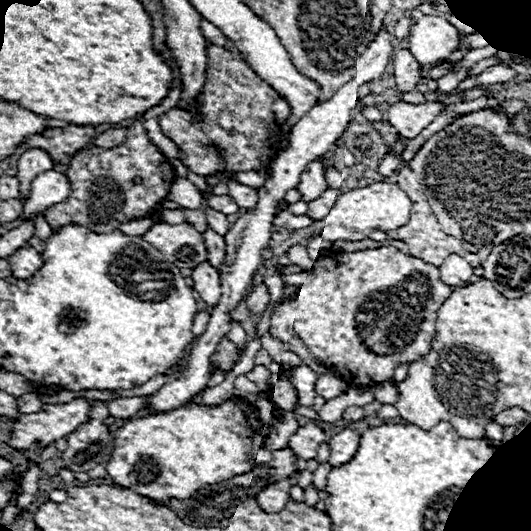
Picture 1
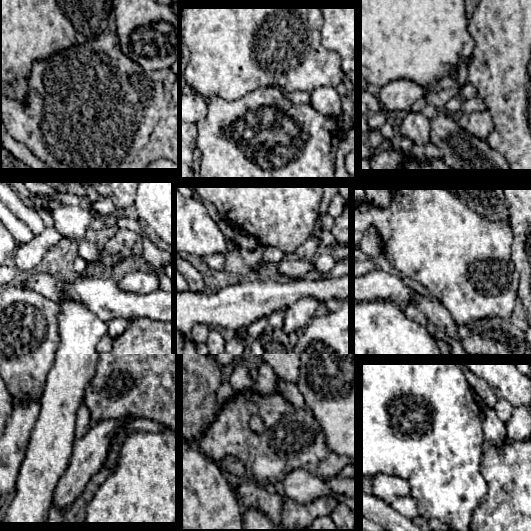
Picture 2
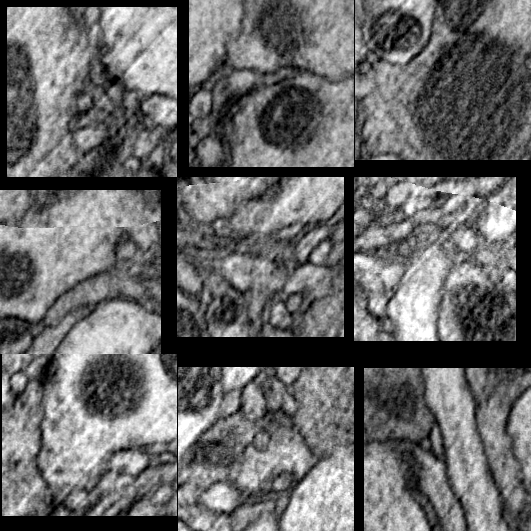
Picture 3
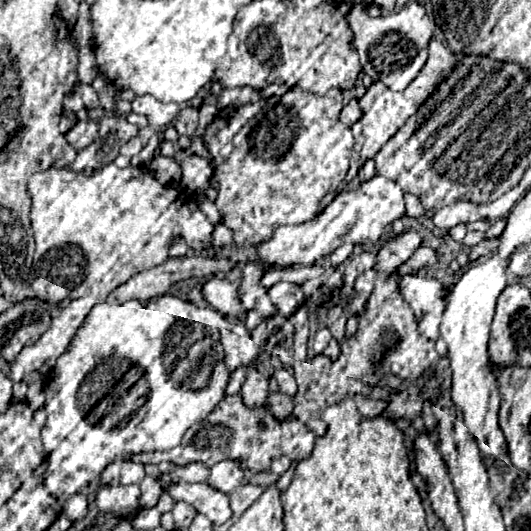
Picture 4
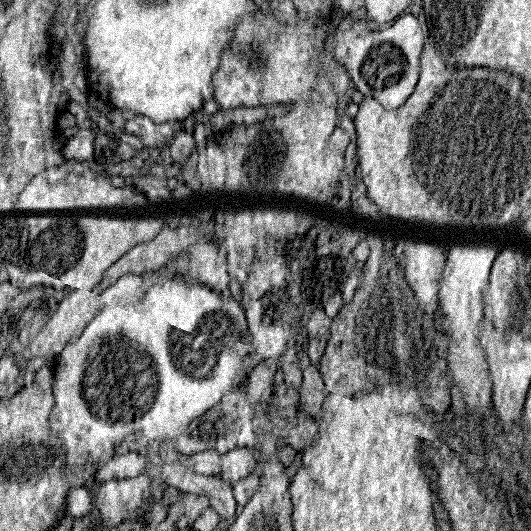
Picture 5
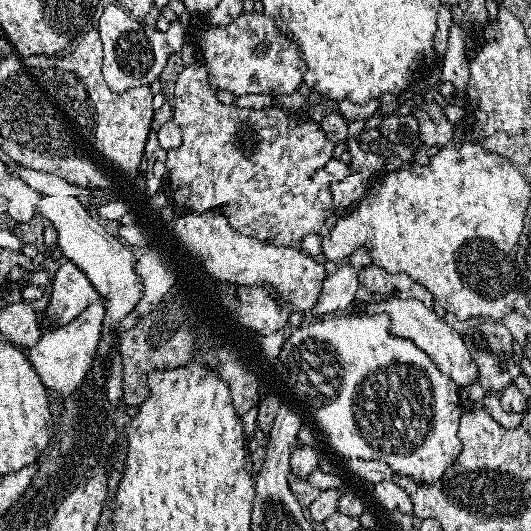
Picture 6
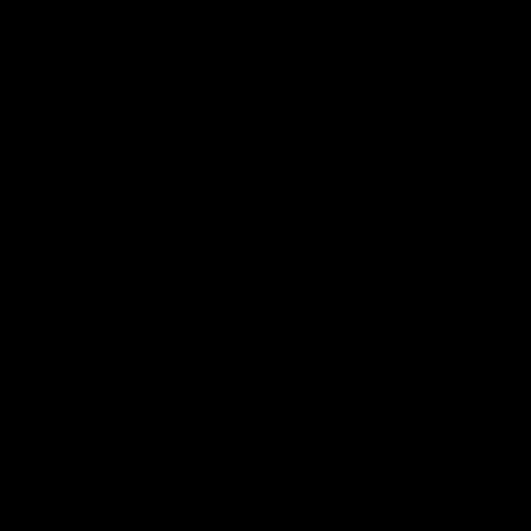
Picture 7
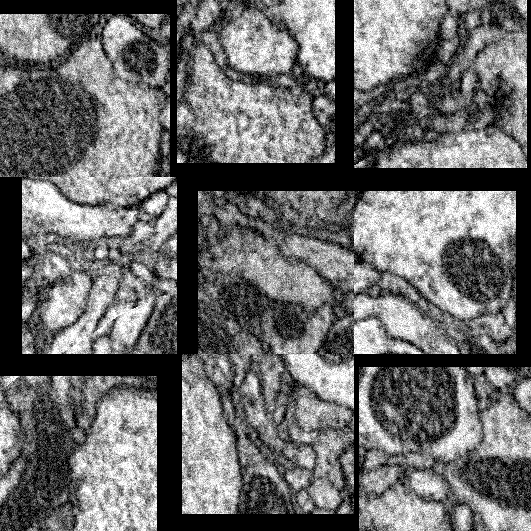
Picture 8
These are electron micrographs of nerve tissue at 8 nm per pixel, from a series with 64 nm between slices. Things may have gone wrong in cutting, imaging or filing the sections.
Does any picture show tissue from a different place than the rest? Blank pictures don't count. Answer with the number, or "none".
none

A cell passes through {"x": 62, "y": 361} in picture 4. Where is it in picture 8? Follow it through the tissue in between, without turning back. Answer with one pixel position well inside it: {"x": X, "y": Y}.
{"x": 372, "y": 383}

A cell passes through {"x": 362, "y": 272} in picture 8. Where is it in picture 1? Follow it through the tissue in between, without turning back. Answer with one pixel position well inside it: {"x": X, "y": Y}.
{"x": 206, "y": 281}

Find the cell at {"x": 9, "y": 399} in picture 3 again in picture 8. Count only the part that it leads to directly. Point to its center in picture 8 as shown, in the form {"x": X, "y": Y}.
{"x": 527, "y": 394}

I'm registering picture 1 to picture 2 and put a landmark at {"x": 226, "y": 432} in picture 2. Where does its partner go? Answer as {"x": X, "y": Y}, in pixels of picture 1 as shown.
{"x": 140, "y": 150}

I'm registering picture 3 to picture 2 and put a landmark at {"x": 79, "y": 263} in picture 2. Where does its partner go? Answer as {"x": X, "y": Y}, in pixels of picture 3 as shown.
{"x": 410, "y": 243}

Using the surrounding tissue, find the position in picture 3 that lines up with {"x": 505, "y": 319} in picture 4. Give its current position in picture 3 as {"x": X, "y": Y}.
{"x": 455, "y": 298}

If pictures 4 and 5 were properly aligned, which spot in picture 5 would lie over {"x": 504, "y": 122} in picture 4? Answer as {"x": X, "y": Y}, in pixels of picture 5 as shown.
{"x": 498, "y": 148}

